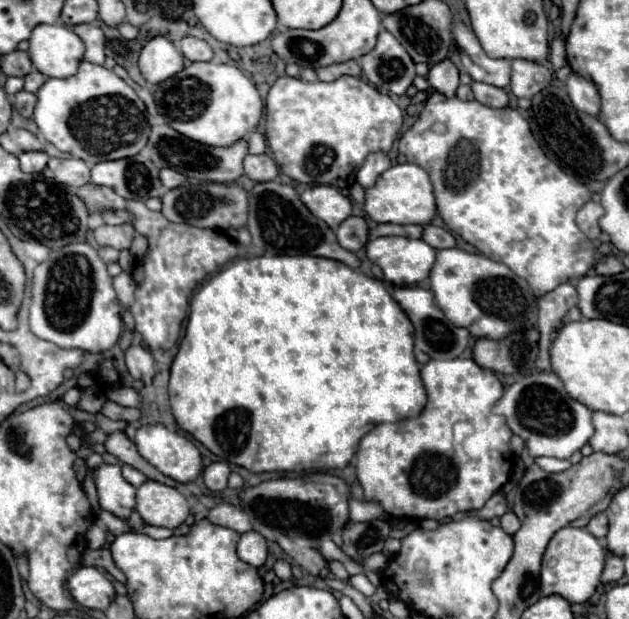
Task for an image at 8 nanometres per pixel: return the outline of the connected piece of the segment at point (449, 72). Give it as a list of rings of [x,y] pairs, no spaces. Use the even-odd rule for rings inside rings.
[[[443,59],[441,63],[435,63],[427,75],[431,87],[445,97],[455,97],[455,91],[459,87],[459,69],[451,59]]]

